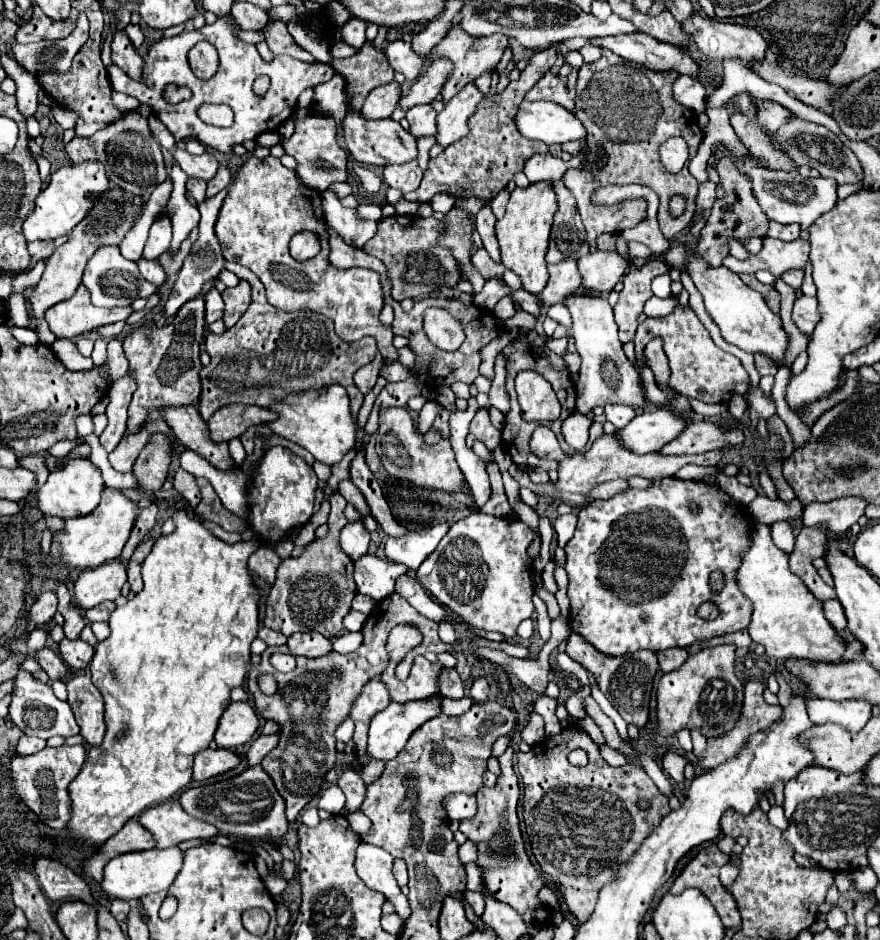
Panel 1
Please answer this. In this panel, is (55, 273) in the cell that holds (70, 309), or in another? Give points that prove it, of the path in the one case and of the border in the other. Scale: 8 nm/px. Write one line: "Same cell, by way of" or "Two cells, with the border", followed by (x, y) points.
Two cells, with the border (57, 339), (56, 335), (50, 330), (45, 315), (49, 309), (52, 309), (52, 306), (72, 298), (81, 285)

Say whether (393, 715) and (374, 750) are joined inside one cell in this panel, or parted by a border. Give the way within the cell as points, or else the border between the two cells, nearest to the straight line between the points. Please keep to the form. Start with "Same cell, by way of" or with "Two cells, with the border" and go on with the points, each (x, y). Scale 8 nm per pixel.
Same cell, by way of (374, 748)

